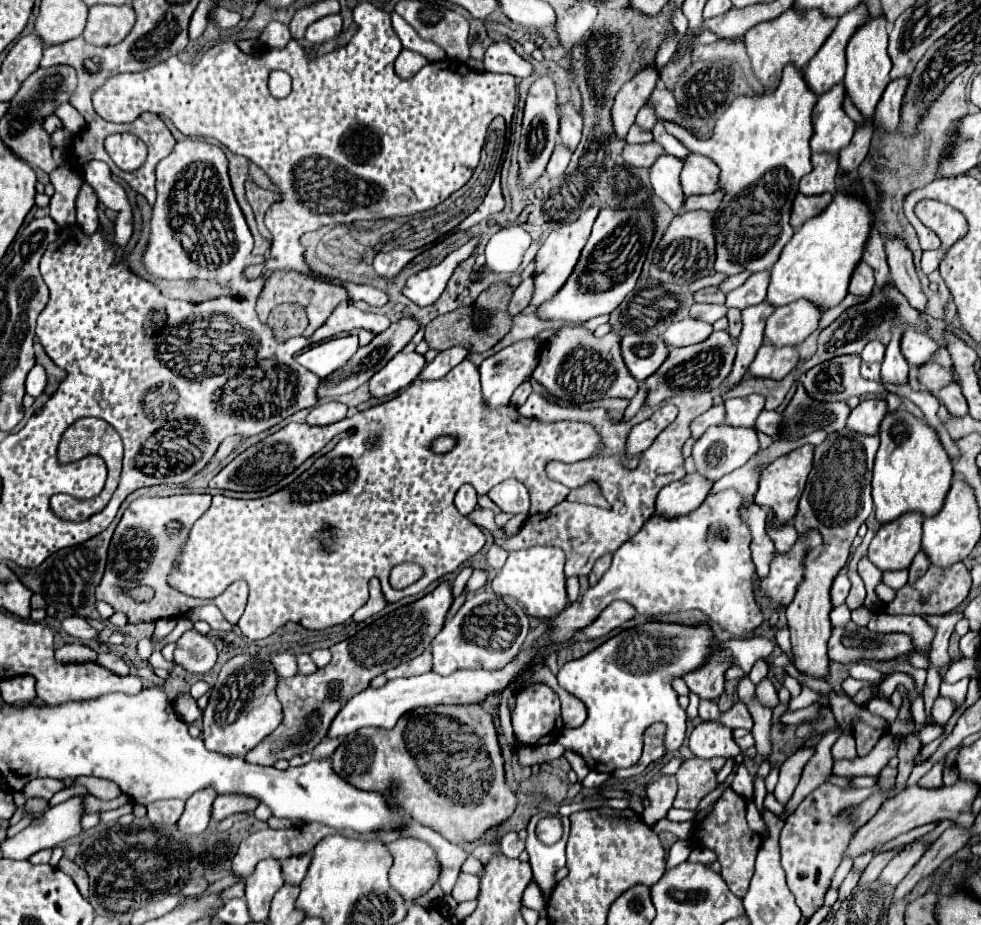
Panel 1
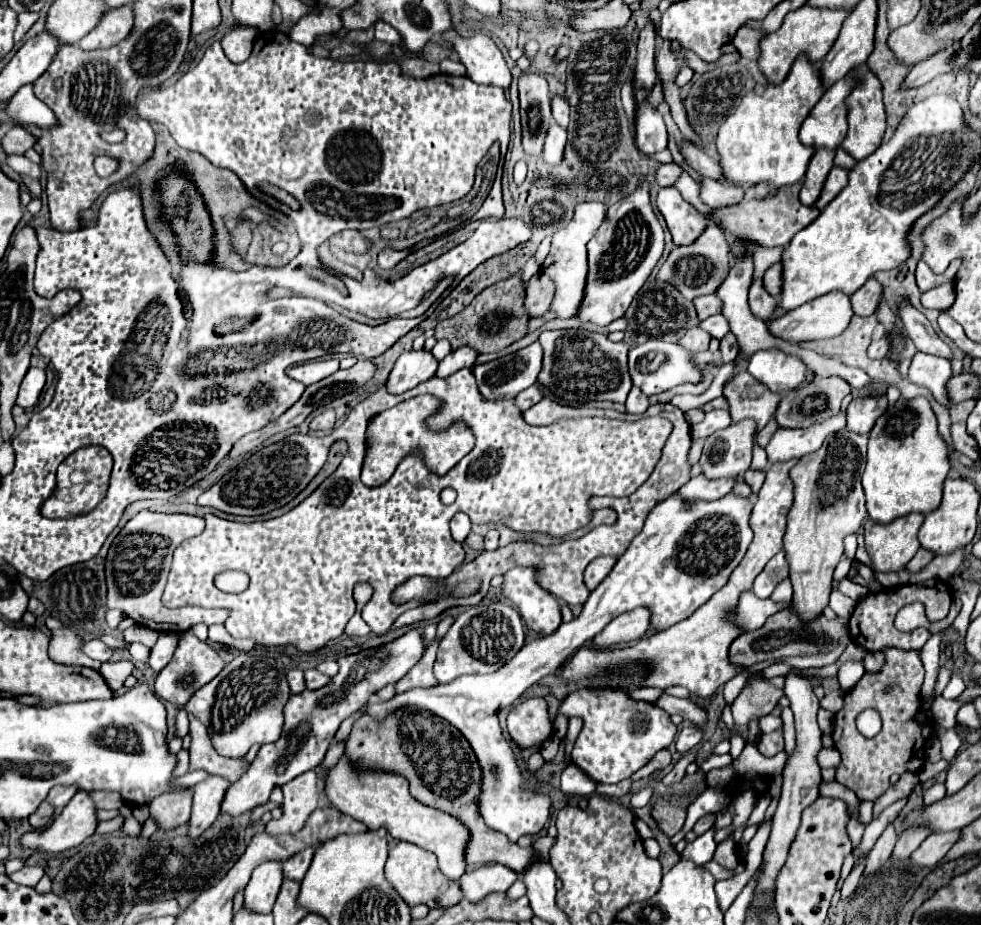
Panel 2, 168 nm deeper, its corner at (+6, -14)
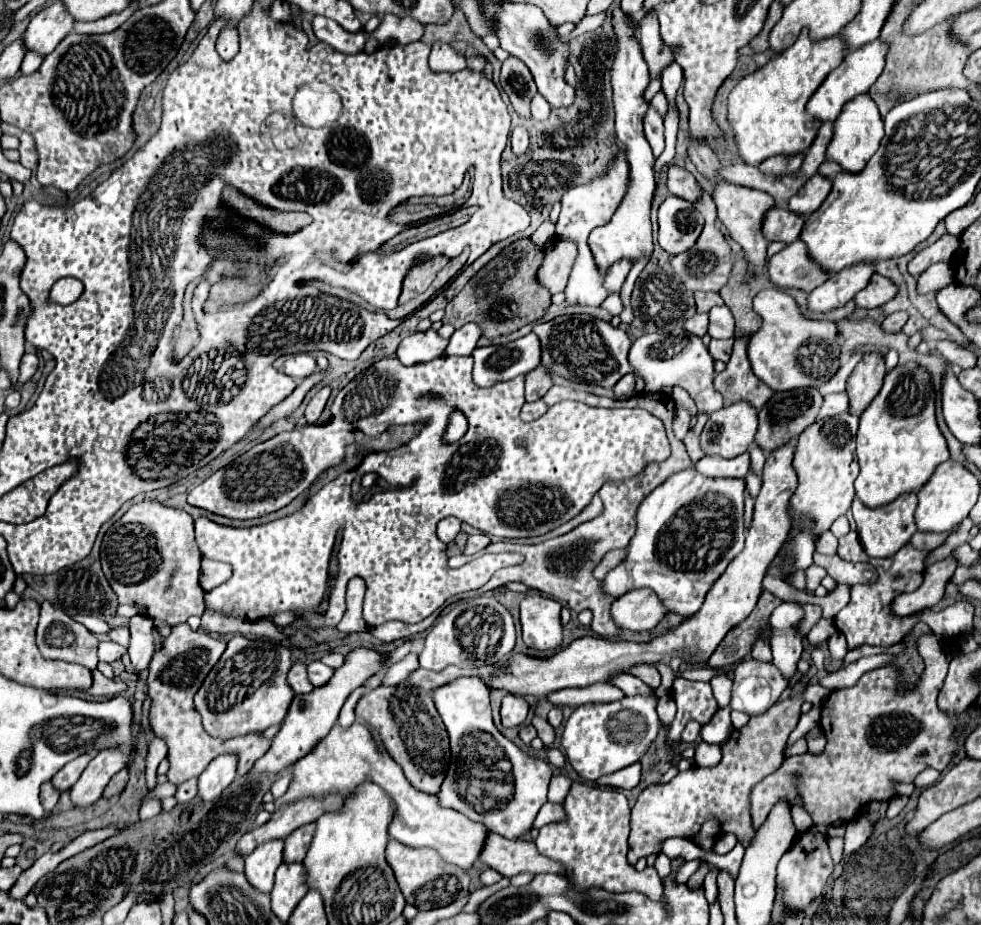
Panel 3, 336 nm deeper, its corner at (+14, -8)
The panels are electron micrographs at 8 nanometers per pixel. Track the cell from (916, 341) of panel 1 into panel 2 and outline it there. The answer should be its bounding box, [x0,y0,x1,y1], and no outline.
[909,351,953,409]

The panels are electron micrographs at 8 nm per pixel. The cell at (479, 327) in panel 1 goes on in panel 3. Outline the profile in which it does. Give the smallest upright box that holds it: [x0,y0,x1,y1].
[443,239,551,339]

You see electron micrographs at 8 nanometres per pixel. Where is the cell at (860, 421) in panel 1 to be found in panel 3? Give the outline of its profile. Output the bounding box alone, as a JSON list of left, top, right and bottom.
[847,353,885,415]

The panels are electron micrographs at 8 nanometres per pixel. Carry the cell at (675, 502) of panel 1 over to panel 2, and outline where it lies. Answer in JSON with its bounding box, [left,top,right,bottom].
[677,475,737,501]

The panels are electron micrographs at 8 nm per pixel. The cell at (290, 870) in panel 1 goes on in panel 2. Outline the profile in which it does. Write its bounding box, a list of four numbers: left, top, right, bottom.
[283,847,313,881]

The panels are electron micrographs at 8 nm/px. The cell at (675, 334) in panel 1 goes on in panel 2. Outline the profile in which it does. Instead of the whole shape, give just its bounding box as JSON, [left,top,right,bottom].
[681,327,711,353]

